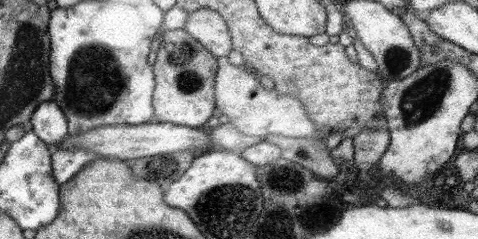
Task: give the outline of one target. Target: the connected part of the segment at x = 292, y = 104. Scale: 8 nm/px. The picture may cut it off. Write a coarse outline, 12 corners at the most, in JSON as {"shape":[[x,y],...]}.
{"shape":[[217,57],[215,107],[242,135],[325,131],[291,95]]}

